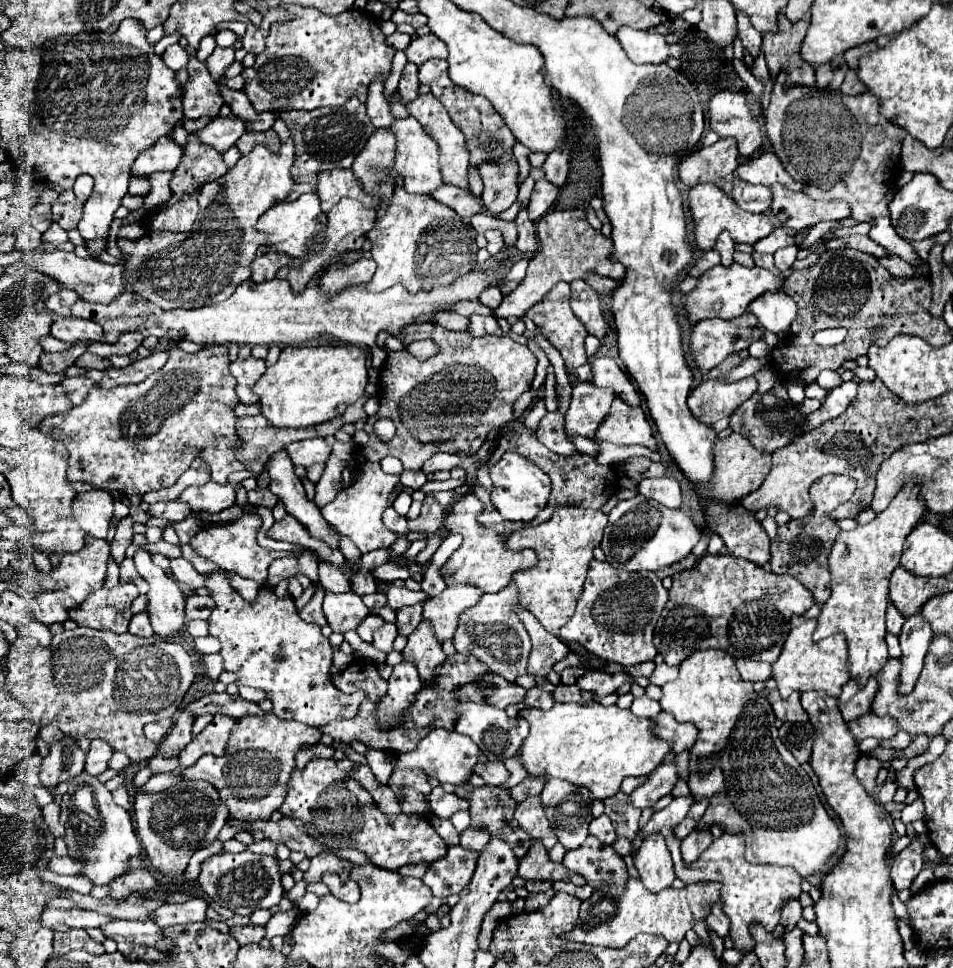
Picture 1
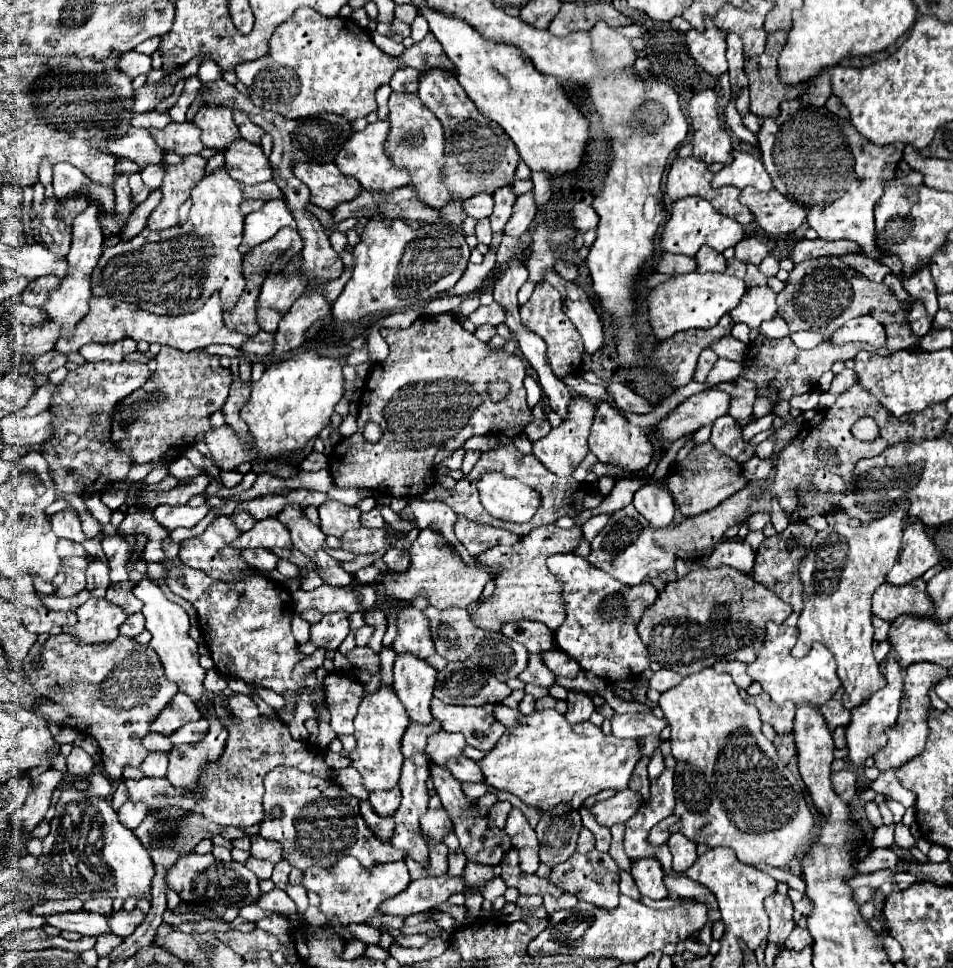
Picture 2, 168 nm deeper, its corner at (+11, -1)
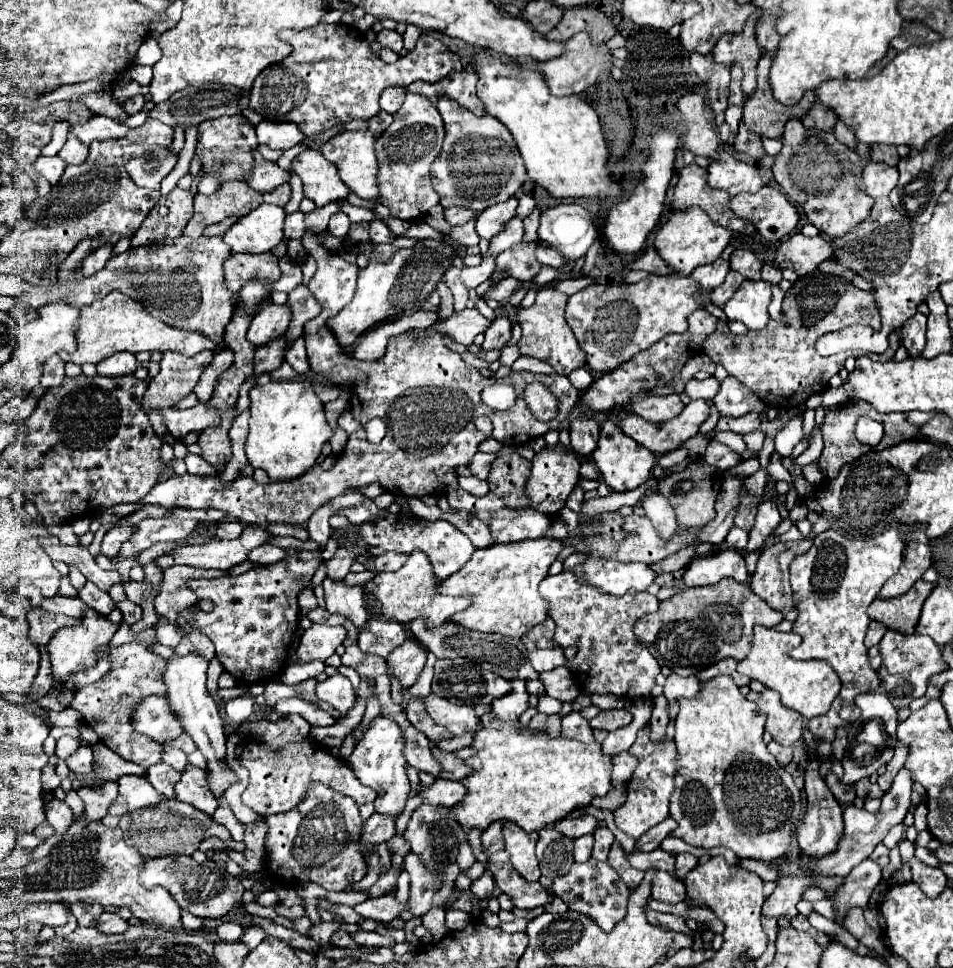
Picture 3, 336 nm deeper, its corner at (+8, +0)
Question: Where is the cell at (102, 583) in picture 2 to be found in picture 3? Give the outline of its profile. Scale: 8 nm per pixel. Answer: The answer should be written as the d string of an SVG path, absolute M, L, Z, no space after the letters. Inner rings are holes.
M86 581L84 589L78 593L78 597L92 609L96 609L102 615L108 615L114 609L114 603L106 591L96 587L92 581Z

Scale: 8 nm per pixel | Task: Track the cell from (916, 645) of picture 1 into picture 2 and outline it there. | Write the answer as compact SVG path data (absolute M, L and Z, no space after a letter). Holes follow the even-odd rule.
M887 654L883 664L879 666L881 674L887 680L887 686L877 690L869 700L865 700L859 708L851 710L851 724L847 726L847 762L851 766L863 766L867 758L875 756L877 750L883 746L883 724L895 724L899 714L899 698L903 694L903 670L895 662L895 654Z

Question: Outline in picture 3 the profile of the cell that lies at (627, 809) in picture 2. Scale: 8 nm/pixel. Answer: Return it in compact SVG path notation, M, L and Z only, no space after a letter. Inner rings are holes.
M582 815L578 819L562 819L554 825L554 829L558 829L566 837L576 839L576 837L582 837L586 833L594 833L596 825L598 825L598 819L594 815Z

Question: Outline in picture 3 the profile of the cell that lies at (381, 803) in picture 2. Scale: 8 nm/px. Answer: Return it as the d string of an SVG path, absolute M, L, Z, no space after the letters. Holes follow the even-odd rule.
M374 813L370 819L366 819L366 825L362 829L362 841L360 841L362 853L366 853L366 847L372 843L388 841L390 837L394 837L394 833L396 833L396 819L392 815Z

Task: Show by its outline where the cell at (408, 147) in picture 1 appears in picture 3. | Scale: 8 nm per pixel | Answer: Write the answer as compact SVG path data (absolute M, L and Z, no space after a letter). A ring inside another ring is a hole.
M368 129L364 131L344 131L336 137L332 137L320 151L324 157L338 167L340 179L350 187L352 193L356 193L362 199L378 199L378 161L376 161L376 135L372 135Z

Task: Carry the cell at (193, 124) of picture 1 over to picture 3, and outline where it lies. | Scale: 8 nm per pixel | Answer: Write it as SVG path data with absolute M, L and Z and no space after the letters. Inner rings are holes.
M90 93L88 97L84 97L84 105L90 107L94 113L108 115L122 123L128 119L128 113L122 109L122 105L110 101L110 95L106 95L106 93Z

